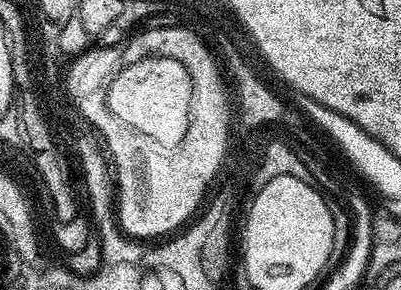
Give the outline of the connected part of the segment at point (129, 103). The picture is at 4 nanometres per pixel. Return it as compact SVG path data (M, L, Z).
M147 58L137 60L136 63L127 62L113 78L106 88L107 109L118 118L128 118L140 132L147 130L147 134L155 134L155 138L179 138L183 134L183 122L187 122L186 106L191 98L191 86L188 74L182 74L182 64L177 60L163 58Z

